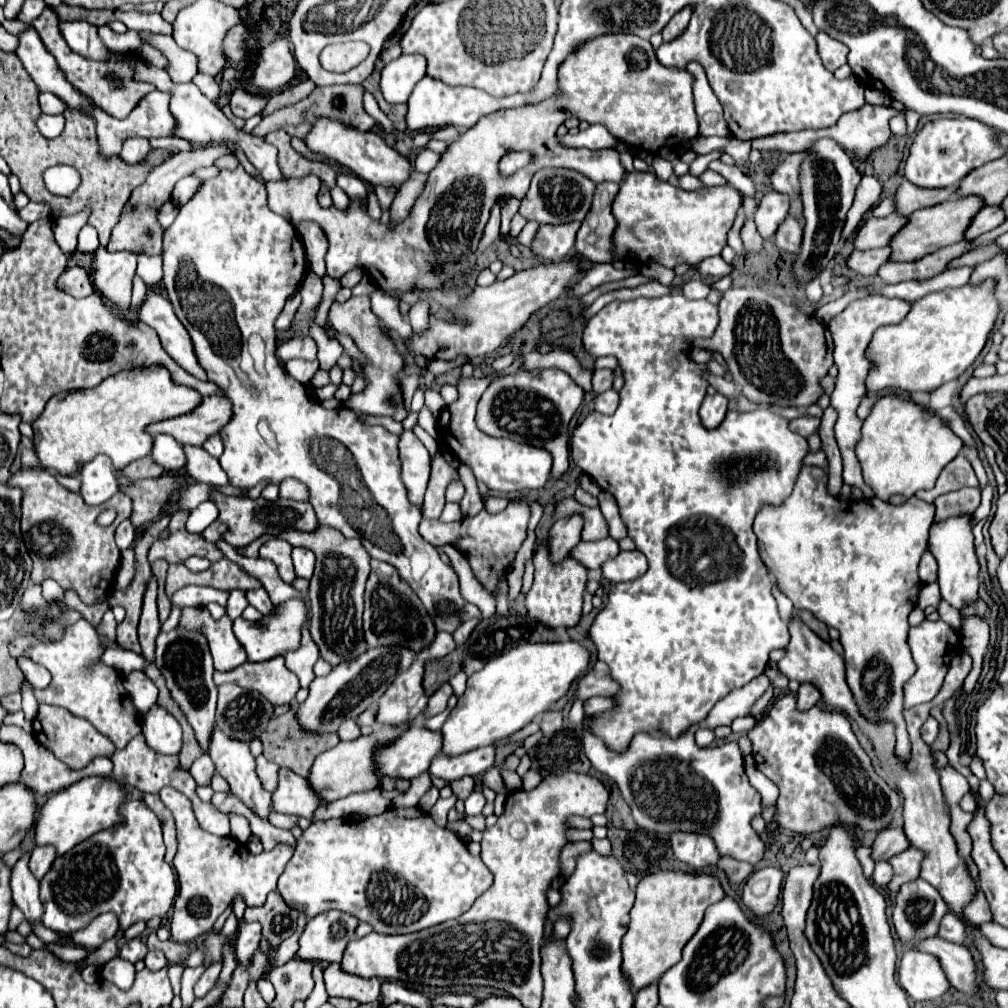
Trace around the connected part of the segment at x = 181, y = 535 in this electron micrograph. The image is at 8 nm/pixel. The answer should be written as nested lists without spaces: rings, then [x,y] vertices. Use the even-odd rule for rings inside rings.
[[[178,512],[172,516],[170,524],[168,524],[168,536],[166,538],[158,538],[150,552],[148,552],[148,560],[156,562],[156,560],[166,560],[168,564],[184,564],[190,556],[200,556],[200,558],[208,558],[210,562],[218,562],[222,558],[222,552],[216,548],[216,544],[204,542],[198,534],[190,534],[184,526],[188,518],[188,512]]]

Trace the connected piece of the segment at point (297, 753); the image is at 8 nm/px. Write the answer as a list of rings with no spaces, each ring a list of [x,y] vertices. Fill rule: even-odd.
[[[290,706],[290,710],[278,718],[272,718],[268,722],[268,728],[264,730],[264,734],[260,736],[262,744],[264,744],[264,756],[274,762],[274,764],[280,764],[280,766],[290,766],[294,764],[294,772],[298,774],[304,774],[308,776],[308,770],[312,768],[312,762],[318,754],[334,748],[340,738],[336,732],[332,734],[308,734],[308,730],[300,730],[300,724],[296,722],[296,706]]]

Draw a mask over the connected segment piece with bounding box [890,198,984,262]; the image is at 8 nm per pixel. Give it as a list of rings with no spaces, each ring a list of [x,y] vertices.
[[[950,198],[944,204],[936,204],[932,208],[916,210],[914,214],[910,214],[908,224],[890,242],[892,260],[900,260],[900,262],[920,260],[926,254],[932,254],[944,246],[952,246],[956,242],[966,240],[964,228],[968,228],[972,224],[970,222],[972,216],[976,216],[982,208],[984,208],[984,202],[980,202],[980,198],[954,198],[954,200]]]

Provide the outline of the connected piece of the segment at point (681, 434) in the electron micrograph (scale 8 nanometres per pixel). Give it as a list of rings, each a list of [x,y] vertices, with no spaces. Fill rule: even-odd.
[[[670,292],[670,294],[666,294],[662,298],[654,298],[654,300],[652,298],[636,298],[636,300],[628,300],[628,302],[610,302],[610,306],[604,306],[594,318],[588,320],[588,324],[582,332],[582,346],[588,354],[592,354],[594,358],[614,356],[618,360],[618,366],[622,368],[622,376],[624,376],[624,386],[620,390],[620,404],[612,416],[604,416],[604,414],[596,414],[596,412],[588,414],[584,418],[584,422],[574,430],[572,442],[570,442],[572,460],[584,474],[592,476],[602,490],[608,490],[608,494],[614,496],[614,500],[620,508],[620,516],[622,516],[624,524],[628,526],[628,536],[634,540],[636,548],[648,558],[648,570],[644,576],[640,576],[632,582],[620,582],[620,584],[612,586],[612,590],[608,594],[608,604],[600,610],[600,614],[596,616],[596,620],[590,628],[590,638],[598,648],[598,658],[610,666],[612,678],[622,686],[620,694],[616,696],[616,708],[598,714],[598,718],[592,722],[592,732],[598,734],[612,750],[624,750],[630,744],[632,736],[638,732],[664,730],[672,738],[678,738],[692,724],[704,720],[708,716],[708,712],[714,708],[714,704],[720,698],[724,698],[730,690],[740,688],[740,686],[748,684],[752,678],[760,676],[768,664],[770,650],[784,648],[788,644],[788,626],[782,622],[778,608],[776,608],[776,600],[770,592],[772,580],[770,580],[770,574],[768,574],[764,562],[758,556],[756,536],[752,532],[752,522],[764,504],[780,506],[780,502],[784,502],[784,498],[788,498],[788,494],[792,492],[792,486],[800,474],[802,460],[808,454],[808,444],[804,438],[800,438],[798,434],[794,434],[790,430],[786,418],[782,418],[770,410],[764,410],[764,408],[758,408],[752,412],[728,412],[728,416],[724,418],[724,422],[716,430],[706,430],[702,426],[698,410],[700,410],[700,404],[702,404],[709,386],[702,377],[708,368],[706,368],[706,364],[696,364],[690,358],[690,348],[692,348],[692,340],[712,336],[716,326],[718,326],[718,306],[716,304],[710,304],[708,300],[688,300],[688,298],[684,298],[682,292]]]

